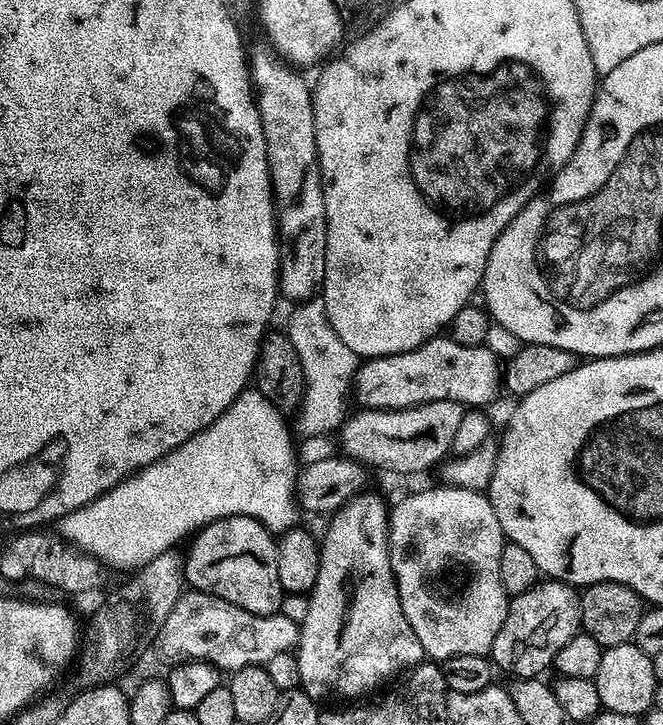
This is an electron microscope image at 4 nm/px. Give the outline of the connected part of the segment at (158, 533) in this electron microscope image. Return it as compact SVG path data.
M245 390L238 394L238 398L234 398L232 405L225 410L222 415L215 420L210 426L206 426L206 430L202 430L198 434L194 434L186 442L182 442L182 446L178 446L170 454L166 454L158 462L154 462L150 466L146 466L140 472L135 472L133 476L128 476L118 486L114 486L106 494L102 494L94 502L90 502L86 506L82 506L78 510L74 510L70 514L66 514L58 521L59 535L65 537L69 544L76 545L83 552L88 552L92 556L99 558L102 564L116 568L132 568L131 570L139 570L144 564L150 562L154 558L158 558L163 552L171 552L176 548L176 540L180 540L183 536L189 537L205 528L207 524L212 524L215 520L221 520L227 516L249 516L254 518L273 534L283 534L297 527L301 523L302 509L298 503L296 495L296 477L298 475L298 457L297 449L294 447L294 440L284 433L284 424L282 421L282 413L277 410L273 404L261 393L255 390Z

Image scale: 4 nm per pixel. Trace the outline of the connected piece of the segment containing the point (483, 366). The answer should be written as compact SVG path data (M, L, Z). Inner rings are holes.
M437 334L409 352L399 352L393 356L374 356L359 365L350 385L350 396L360 403L364 410L396 412L400 408L414 408L419 404L429 404L435 400L453 400L465 406L484 406L496 394L498 388L498 368L496 356L487 346L472 347L460 345L447 335Z

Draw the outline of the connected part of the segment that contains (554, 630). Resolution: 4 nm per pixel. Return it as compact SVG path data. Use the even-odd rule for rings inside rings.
M547 578L541 579L530 590L520 592L516 596L511 597L508 601L508 613L506 614L506 622L502 622L502 630L498 630L498 638L494 638L492 643L492 651L490 653L490 659L497 669L500 668L504 672L509 672L509 677L519 678L522 680L531 680L544 674L547 668L553 667L558 650L562 650L562 646L566 646L566 642L570 642L570 638L575 636L578 631L578 625L580 623L580 601L578 599L578 592L573 585L563 584L560 580L549 580Z

